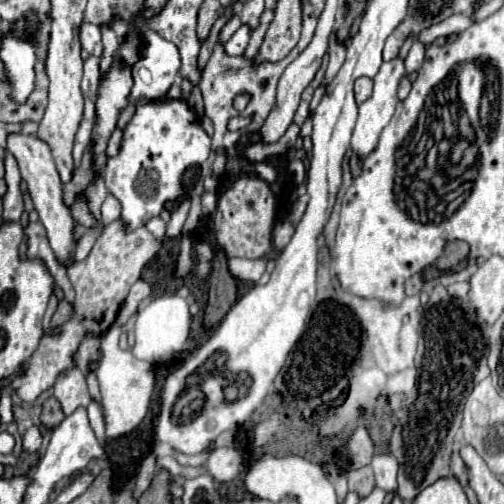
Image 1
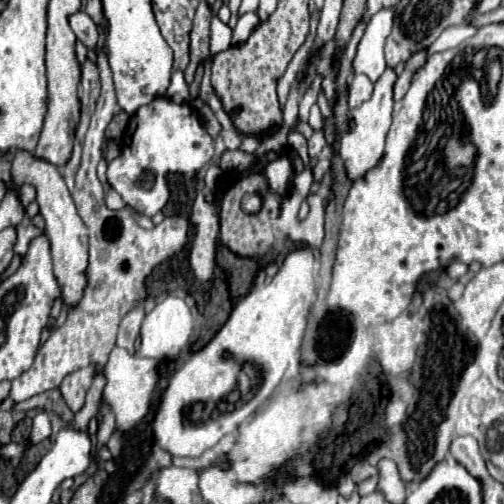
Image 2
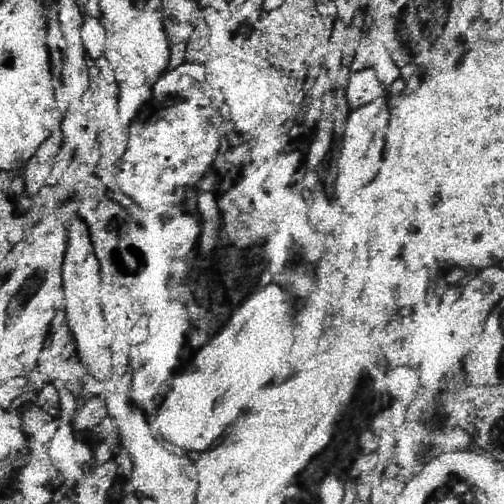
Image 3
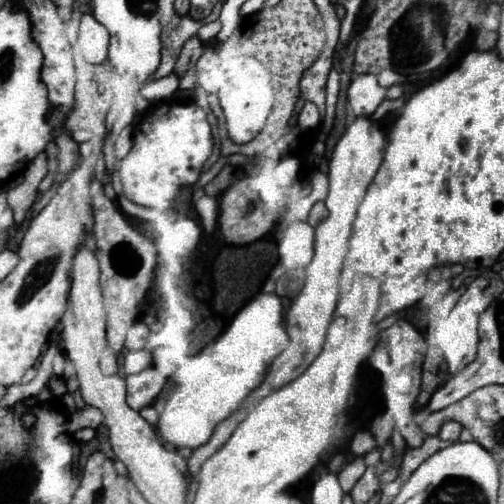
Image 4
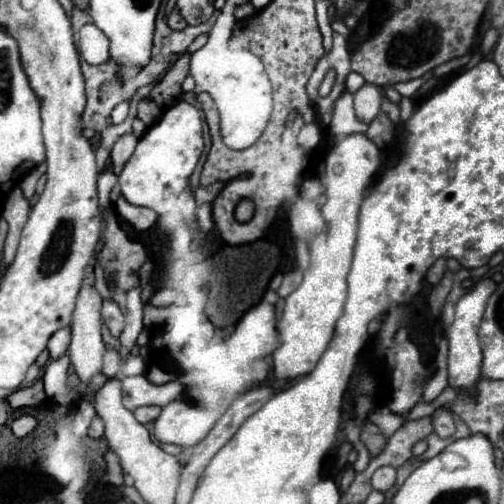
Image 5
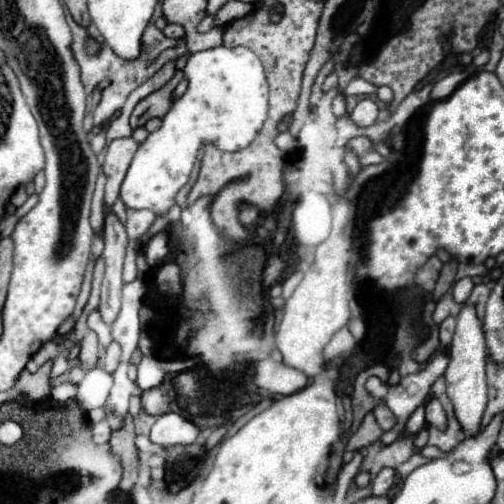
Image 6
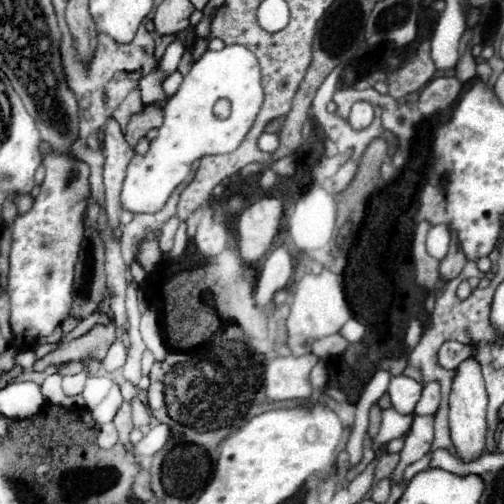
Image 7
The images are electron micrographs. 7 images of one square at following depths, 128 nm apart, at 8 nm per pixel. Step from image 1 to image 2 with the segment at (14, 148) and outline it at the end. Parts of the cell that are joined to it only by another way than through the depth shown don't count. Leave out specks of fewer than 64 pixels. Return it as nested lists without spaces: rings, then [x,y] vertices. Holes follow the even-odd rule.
[[[16,152],[12,160],[12,182],[14,187],[20,190],[21,186],[28,182],[36,186],[36,202],[40,204],[40,214],[46,220],[46,236],[50,238],[50,252],[54,262],[54,276],[62,290],[62,300],[68,308],[78,306],[78,302],[84,296],[86,288],[86,268],[88,268],[88,228],[80,220],[76,206],[72,202],[72,196],[66,188],[66,182],[60,174],[60,170],[44,160],[36,160],[28,152]]]

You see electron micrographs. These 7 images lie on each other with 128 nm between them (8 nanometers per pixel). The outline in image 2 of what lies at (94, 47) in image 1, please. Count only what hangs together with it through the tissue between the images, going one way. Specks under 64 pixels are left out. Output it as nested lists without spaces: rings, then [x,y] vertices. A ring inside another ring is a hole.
[[[78,10],[74,12],[70,18],[70,28],[74,30],[76,38],[82,40],[86,44],[86,48],[94,48],[96,46],[96,40],[98,40],[98,30],[96,30],[96,24],[94,20],[84,12],[84,10]]]

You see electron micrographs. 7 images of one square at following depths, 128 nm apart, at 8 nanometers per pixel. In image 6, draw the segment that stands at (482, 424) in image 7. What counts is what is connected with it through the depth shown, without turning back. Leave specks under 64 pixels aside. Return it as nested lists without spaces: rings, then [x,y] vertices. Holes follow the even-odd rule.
[[[464,306],[462,312],[458,314],[456,332],[450,344],[450,364],[444,372],[444,378],[446,378],[448,398],[454,406],[454,416],[466,436],[476,436],[482,428],[482,414],[488,402],[484,362],[486,362],[486,340],[480,320],[476,318],[476,310],[472,306]]]

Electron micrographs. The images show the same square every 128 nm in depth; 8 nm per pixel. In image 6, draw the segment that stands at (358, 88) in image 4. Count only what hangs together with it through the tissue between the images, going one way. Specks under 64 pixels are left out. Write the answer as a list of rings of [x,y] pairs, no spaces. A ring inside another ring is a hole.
[[[370,98],[360,100],[356,104],[356,108],[352,110],[352,114],[350,114],[350,118],[352,118],[352,122],[356,126],[370,126],[370,124],[374,124],[376,116],[378,116],[378,108],[376,108],[376,104]]]

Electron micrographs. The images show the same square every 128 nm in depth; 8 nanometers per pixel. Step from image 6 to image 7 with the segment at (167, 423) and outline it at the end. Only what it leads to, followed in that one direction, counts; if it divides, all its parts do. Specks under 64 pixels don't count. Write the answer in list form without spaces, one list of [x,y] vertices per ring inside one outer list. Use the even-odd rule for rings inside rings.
[[[164,424],[154,426],[140,442],[136,442],[136,444],[132,446],[134,462],[140,464],[146,454],[156,454],[156,452],[166,444],[166,438],[170,438],[170,436],[174,436],[174,434],[172,434]]]

